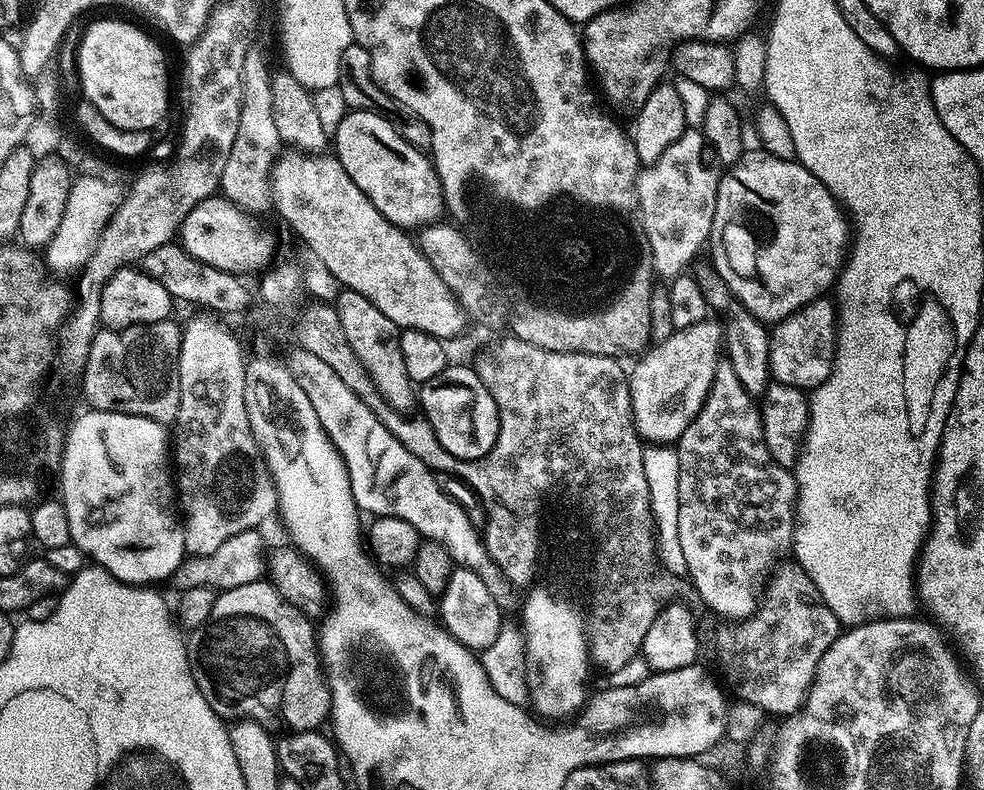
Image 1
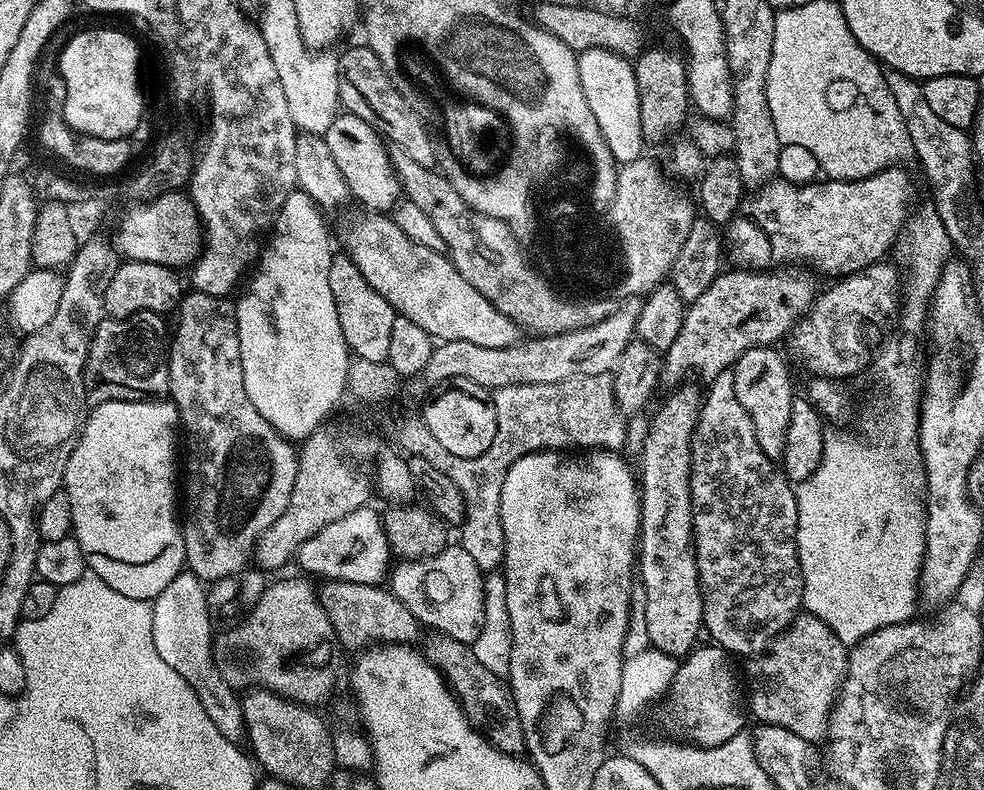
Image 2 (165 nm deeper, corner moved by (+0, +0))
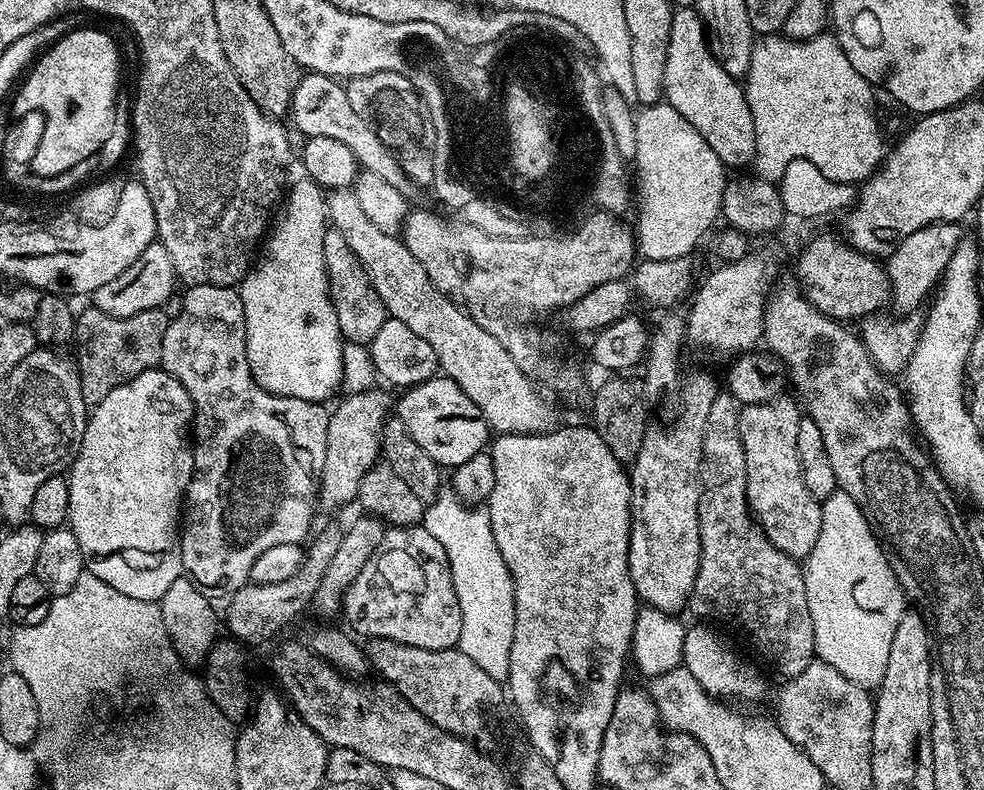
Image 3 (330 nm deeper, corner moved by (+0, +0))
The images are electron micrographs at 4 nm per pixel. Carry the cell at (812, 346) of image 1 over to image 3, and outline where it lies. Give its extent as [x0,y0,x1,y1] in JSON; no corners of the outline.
[886,223,962,313]

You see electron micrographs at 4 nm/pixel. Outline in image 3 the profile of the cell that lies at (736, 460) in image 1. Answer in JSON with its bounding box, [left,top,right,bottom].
[690,394,817,677]

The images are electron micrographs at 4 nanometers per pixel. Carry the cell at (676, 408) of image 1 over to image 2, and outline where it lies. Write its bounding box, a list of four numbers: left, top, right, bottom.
[663,266,818,382]

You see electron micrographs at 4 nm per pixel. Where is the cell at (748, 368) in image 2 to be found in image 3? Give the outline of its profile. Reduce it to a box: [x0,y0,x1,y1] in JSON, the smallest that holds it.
[740,394,822,561]

